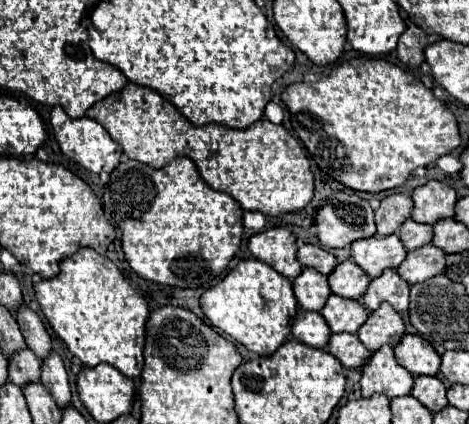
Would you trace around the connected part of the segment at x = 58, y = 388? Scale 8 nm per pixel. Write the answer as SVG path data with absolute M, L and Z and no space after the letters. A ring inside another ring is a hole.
M52 350L44 360L42 360L42 384L46 386L46 390L54 396L56 404L60 408L64 408L66 404L70 404L70 386L68 386L68 374L64 368L62 358Z

